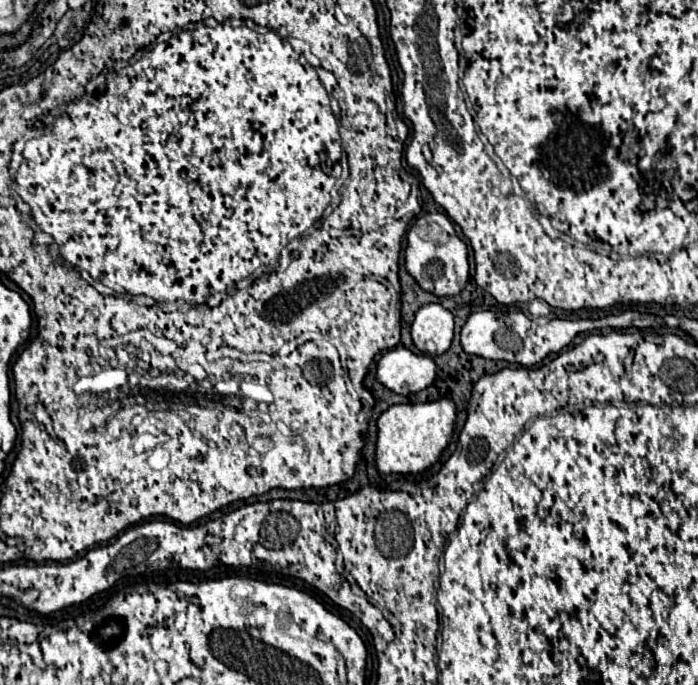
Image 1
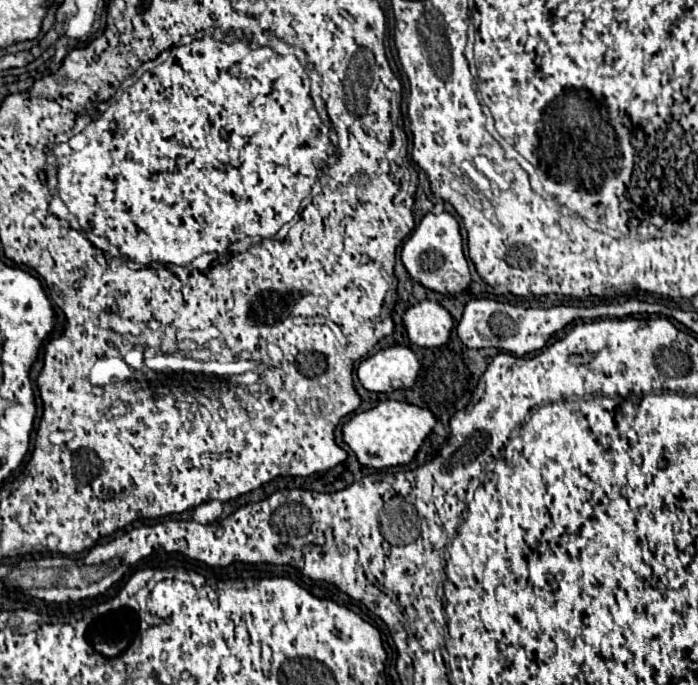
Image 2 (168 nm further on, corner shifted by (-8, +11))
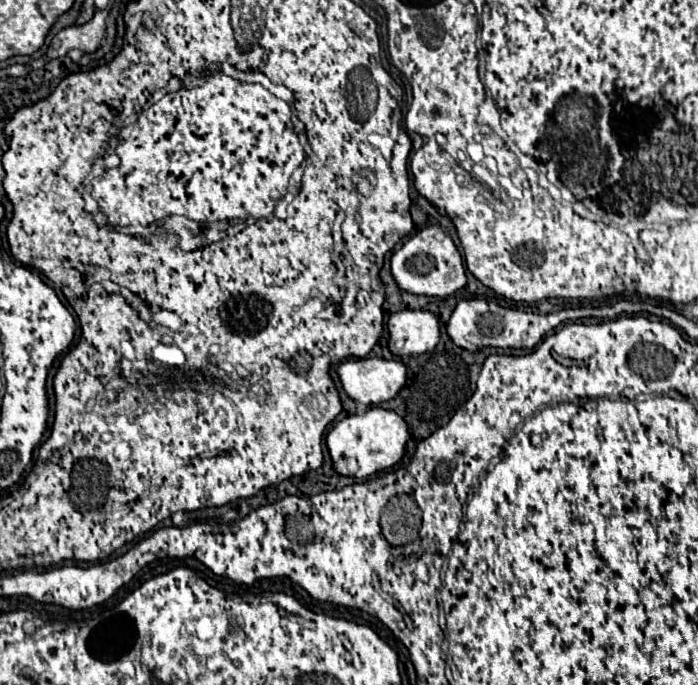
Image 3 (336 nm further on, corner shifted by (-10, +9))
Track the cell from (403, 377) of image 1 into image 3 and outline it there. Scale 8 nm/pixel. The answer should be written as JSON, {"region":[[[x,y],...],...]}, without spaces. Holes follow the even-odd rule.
{"region":[[[385,358],[345,360],[339,364],[337,374],[345,394],[367,406],[391,400],[407,380],[405,364]]]}

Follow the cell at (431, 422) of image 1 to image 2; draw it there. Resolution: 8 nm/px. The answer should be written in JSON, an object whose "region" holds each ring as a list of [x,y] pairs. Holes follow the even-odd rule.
{"region":[[[383,400],[379,406],[355,414],[343,426],[343,440],[351,446],[351,450],[357,454],[357,460],[363,466],[371,466],[371,468],[389,468],[397,464],[401,466],[401,464],[409,464],[415,458],[425,438],[433,432],[435,424],[437,418],[429,408],[421,408],[397,400]]]}

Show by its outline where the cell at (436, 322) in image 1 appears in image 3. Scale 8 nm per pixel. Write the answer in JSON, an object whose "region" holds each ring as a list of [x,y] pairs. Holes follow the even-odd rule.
{"region":[[[403,310],[387,320],[389,350],[395,356],[431,352],[439,342],[439,320],[425,310]]]}

